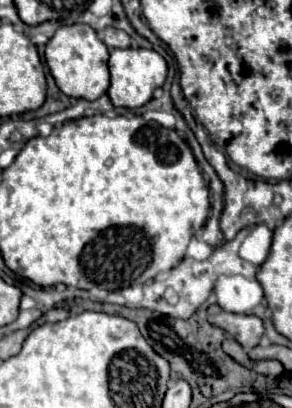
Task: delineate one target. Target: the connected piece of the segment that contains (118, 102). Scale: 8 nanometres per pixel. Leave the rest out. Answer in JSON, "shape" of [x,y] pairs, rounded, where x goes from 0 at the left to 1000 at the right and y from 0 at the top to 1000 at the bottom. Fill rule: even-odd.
{"shape":[[[366,66],[346,81],[346,96],[380,120],[373,125],[380,130],[380,140],[373,140],[380,213],[366,223],[380,252],[394,262],[435,262],[435,267],[490,262],[524,238],[524,223],[565,203],[565,189],[572,189],[572,154],[565,154],[565,145],[524,120],[449,120],[442,115],[442,105],[449,105],[442,86],[421,81],[414,71],[394,71],[394,66]],[[387,115],[414,115],[414,120],[387,120]]]}

